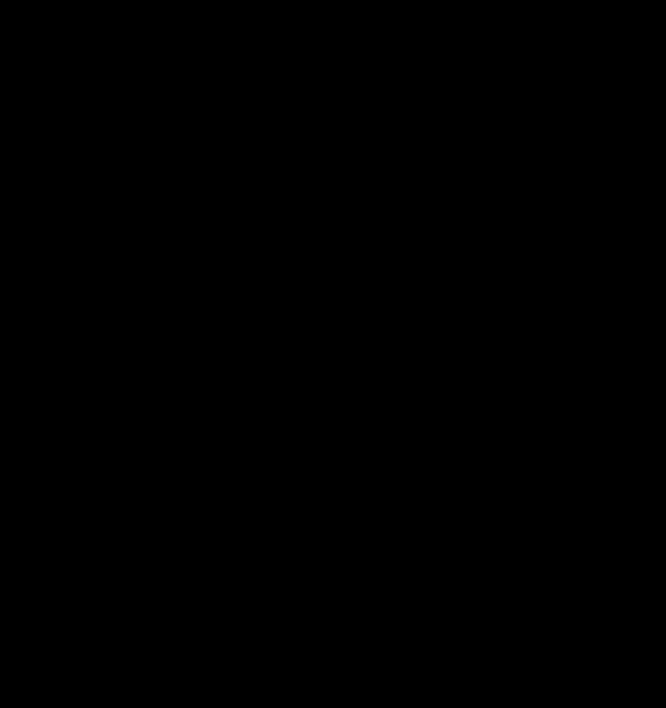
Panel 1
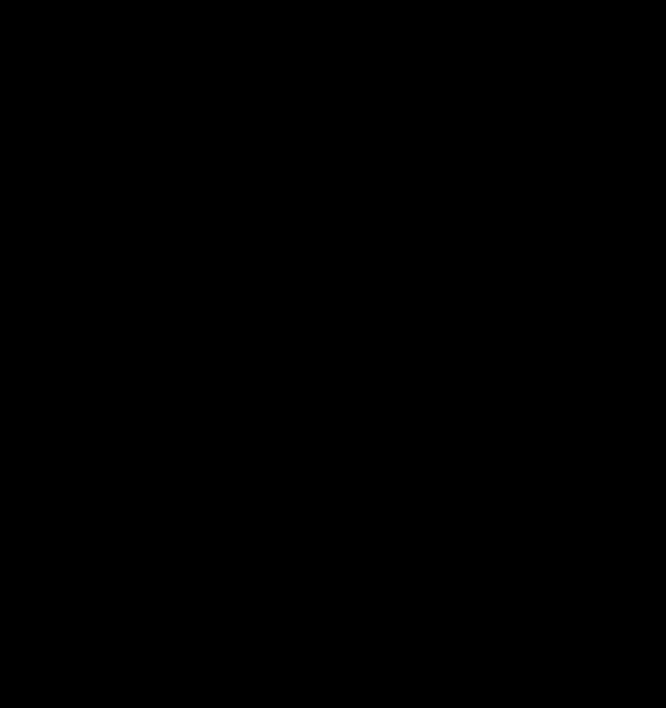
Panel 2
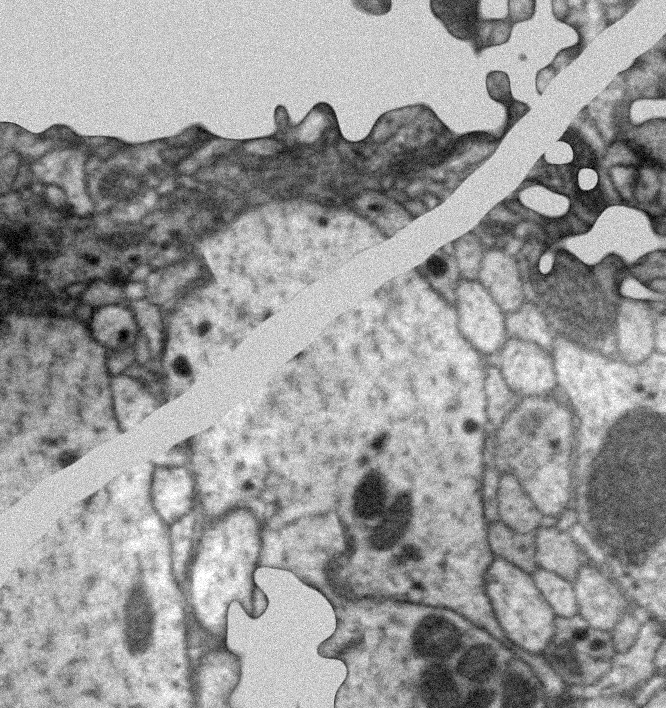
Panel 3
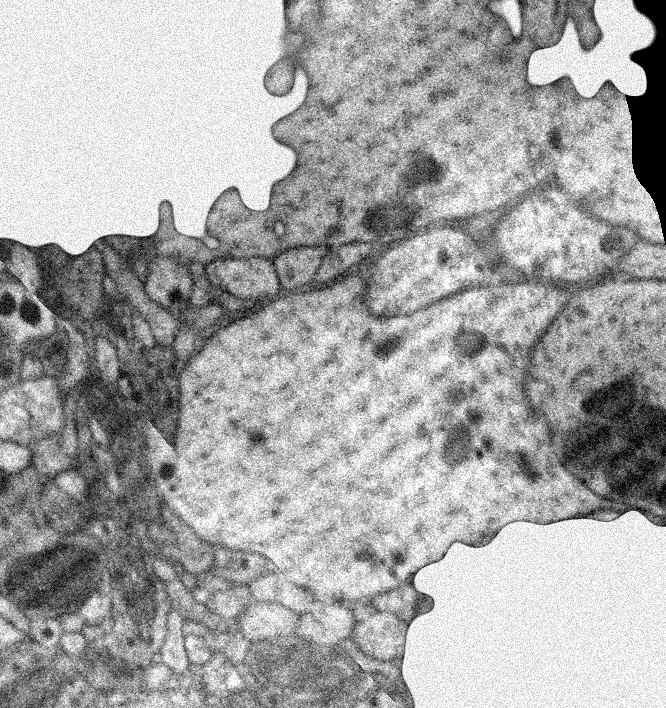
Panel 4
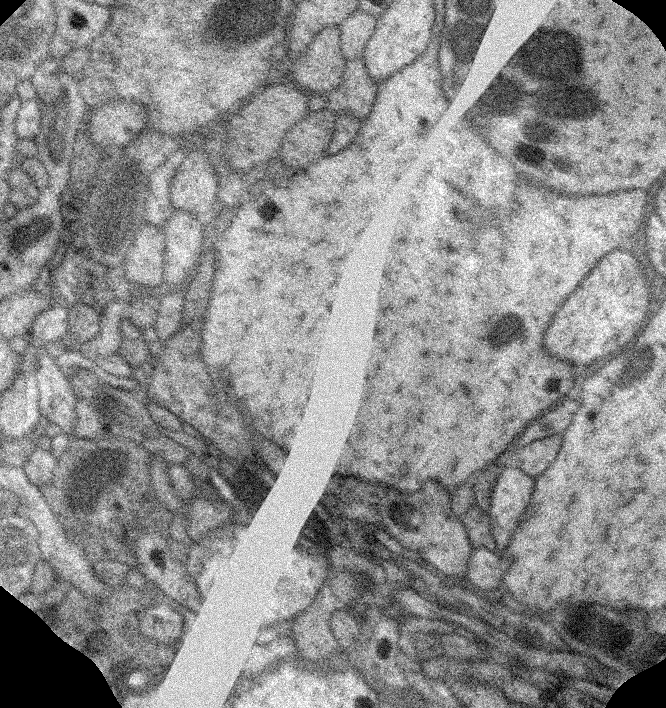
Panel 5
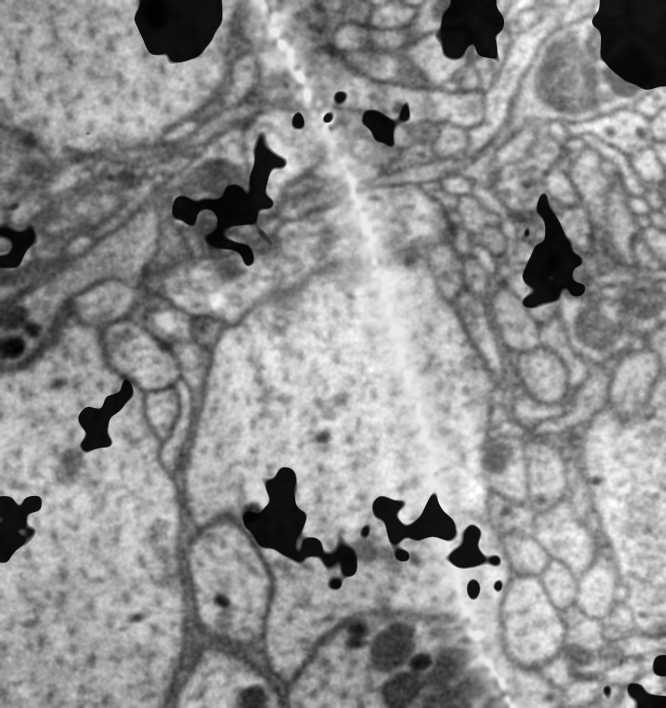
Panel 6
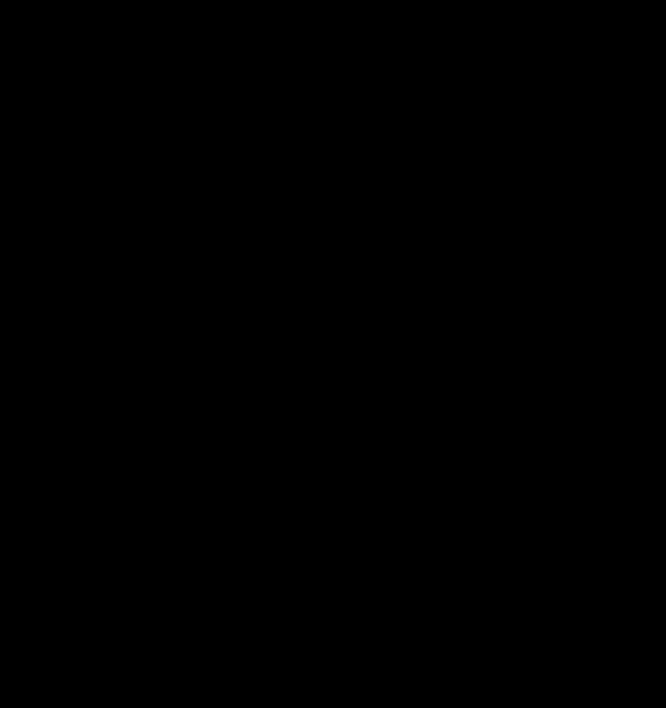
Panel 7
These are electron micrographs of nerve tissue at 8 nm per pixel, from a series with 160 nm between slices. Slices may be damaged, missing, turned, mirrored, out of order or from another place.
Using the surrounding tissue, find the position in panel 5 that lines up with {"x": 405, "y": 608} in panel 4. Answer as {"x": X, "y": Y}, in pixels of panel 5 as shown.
{"x": 220, "y": 191}

